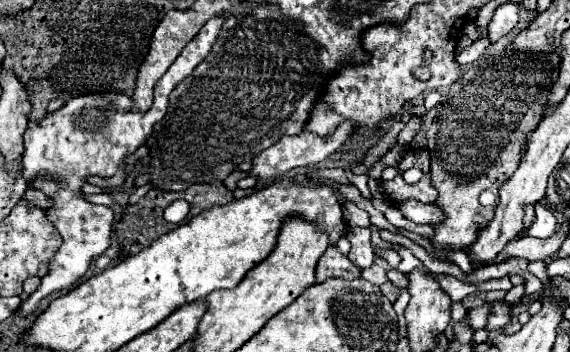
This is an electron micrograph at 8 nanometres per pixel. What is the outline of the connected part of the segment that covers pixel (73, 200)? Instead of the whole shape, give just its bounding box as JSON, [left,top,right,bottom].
[18,16,224,316]

